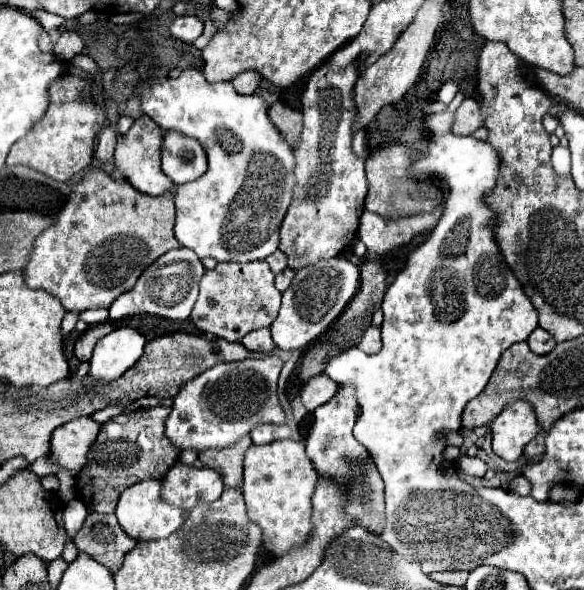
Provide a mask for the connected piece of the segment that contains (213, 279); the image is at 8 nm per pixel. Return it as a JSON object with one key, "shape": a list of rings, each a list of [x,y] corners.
{"shape":[[[266,261],[248,263],[218,263],[200,279],[200,295],[192,309],[194,325],[226,341],[240,341],[246,333],[268,327],[280,309],[282,293],[274,287],[274,273]]]}

